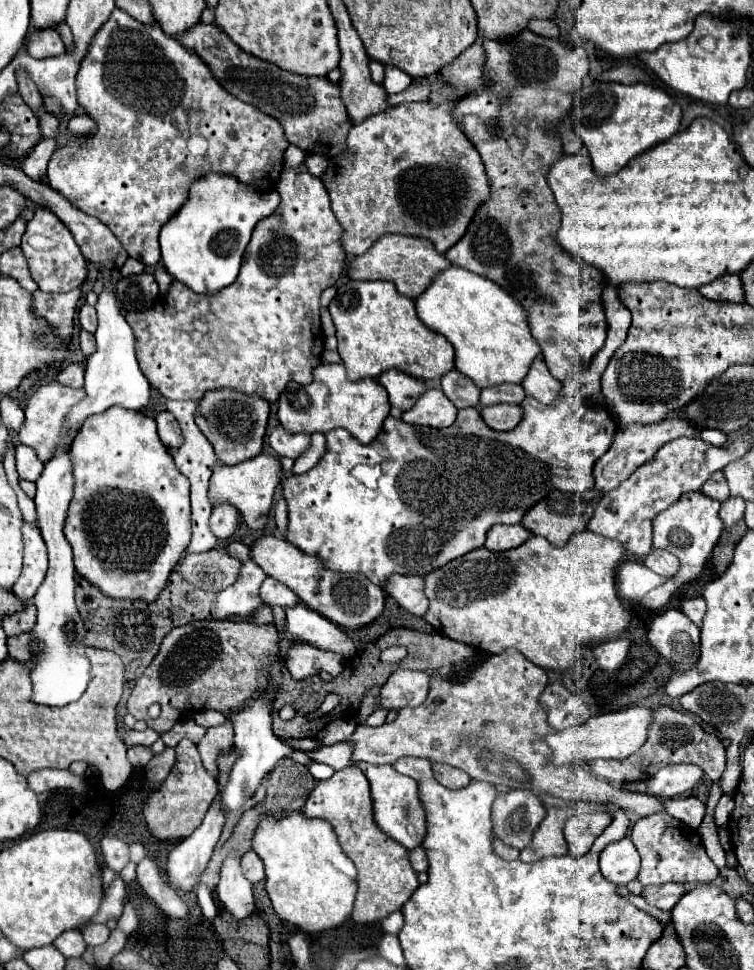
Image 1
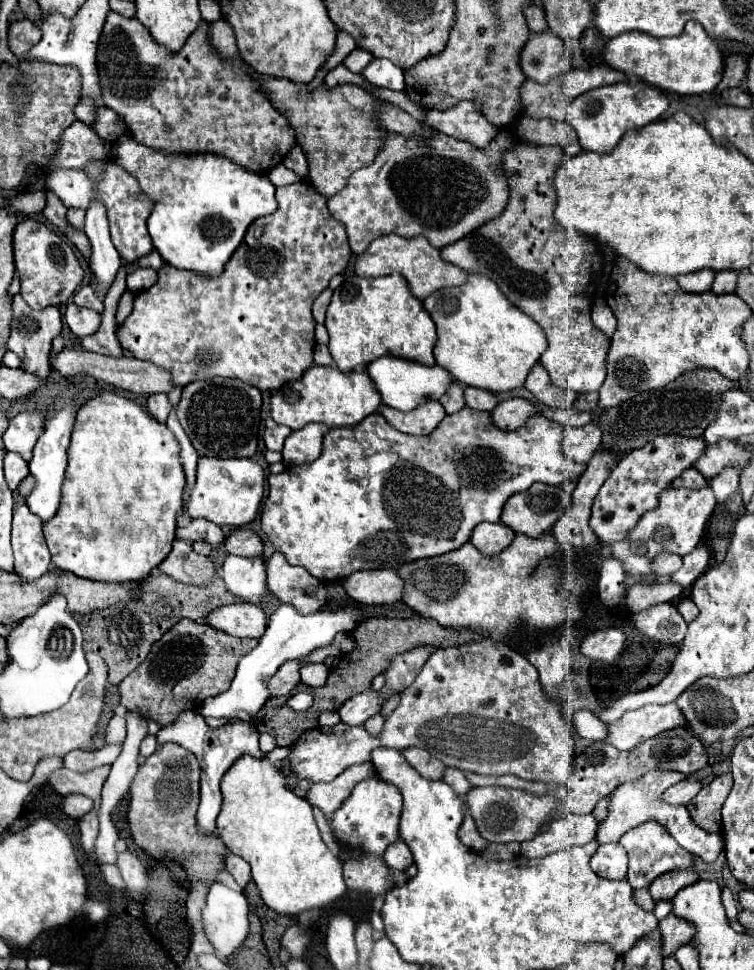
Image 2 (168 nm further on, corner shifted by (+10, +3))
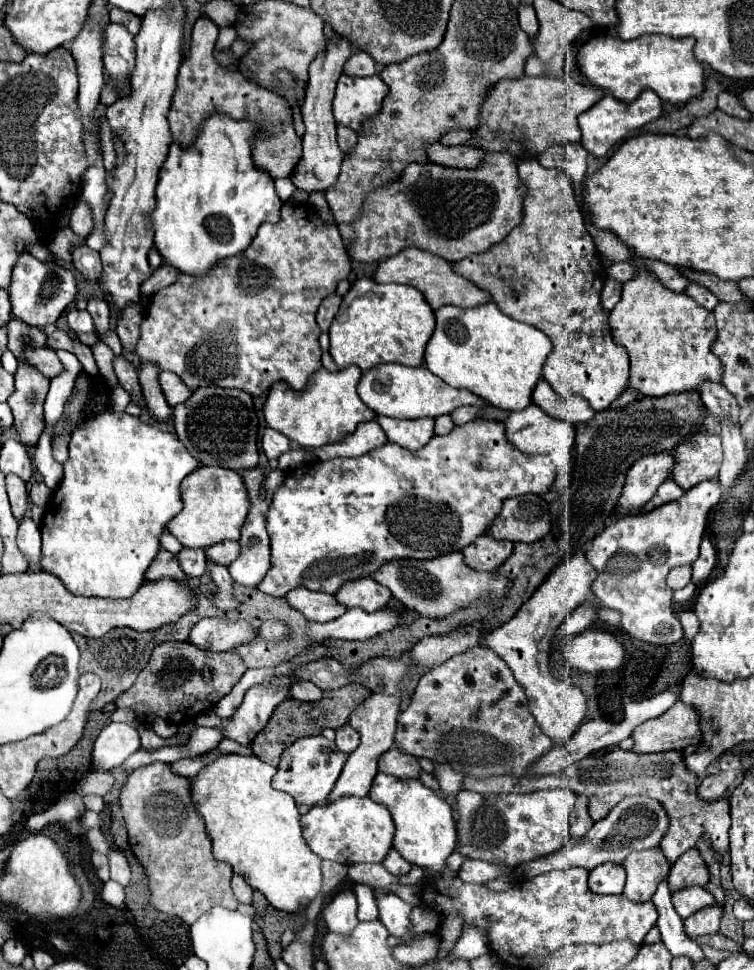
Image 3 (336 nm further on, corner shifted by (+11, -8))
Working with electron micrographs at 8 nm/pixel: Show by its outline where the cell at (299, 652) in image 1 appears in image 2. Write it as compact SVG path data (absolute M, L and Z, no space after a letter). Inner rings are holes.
M289 660L273 676L269 676L269 680L265 680L265 684L269 684L271 698L287 696L299 684L299 666L299 660Z

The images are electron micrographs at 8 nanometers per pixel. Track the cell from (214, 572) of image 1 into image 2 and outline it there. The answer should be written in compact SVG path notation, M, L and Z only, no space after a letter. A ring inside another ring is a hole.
M177 538L169 556L159 564L159 570L179 582L205 586L215 572L215 564L207 556L197 554L191 548L191 542Z

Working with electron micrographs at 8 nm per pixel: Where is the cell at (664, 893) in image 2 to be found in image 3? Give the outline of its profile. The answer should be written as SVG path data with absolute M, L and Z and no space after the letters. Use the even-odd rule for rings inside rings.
M688 849L672 865L672 871L668 873L668 889L674 893L684 887L694 887L694 885L704 887L708 883L708 879L710 879L710 875L708 875L708 869L706 869L698 849Z

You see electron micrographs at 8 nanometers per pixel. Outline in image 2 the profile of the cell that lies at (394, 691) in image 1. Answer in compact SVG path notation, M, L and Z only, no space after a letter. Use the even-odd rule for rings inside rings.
M375 690L365 692L365 694L357 694L349 702L345 702L343 708L339 710L341 722L345 722L349 726L363 726L367 718L379 714L379 710L381 710L381 706L383 706L385 700L387 698L383 698Z

